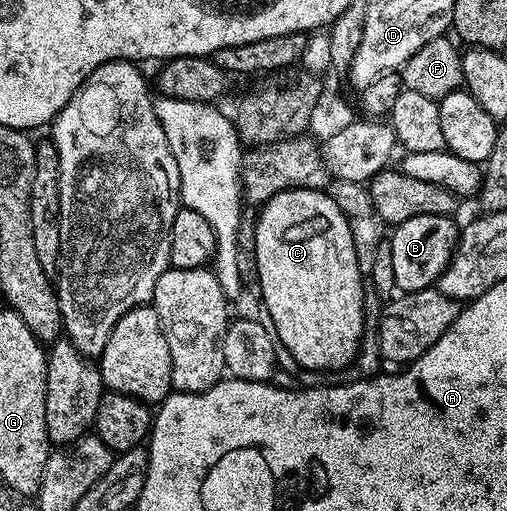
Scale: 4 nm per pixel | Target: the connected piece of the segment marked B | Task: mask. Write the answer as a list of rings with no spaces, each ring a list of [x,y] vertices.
[[[449,215],[408,217],[408,221],[397,224],[388,238],[392,259],[393,276],[399,292],[424,291],[433,288],[446,271],[454,248],[458,246],[459,224],[453,223]]]

